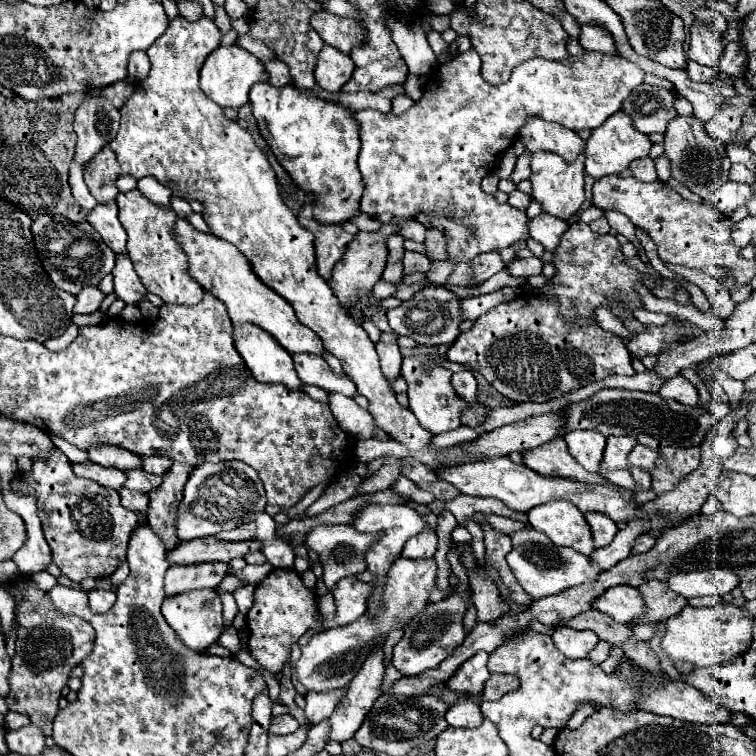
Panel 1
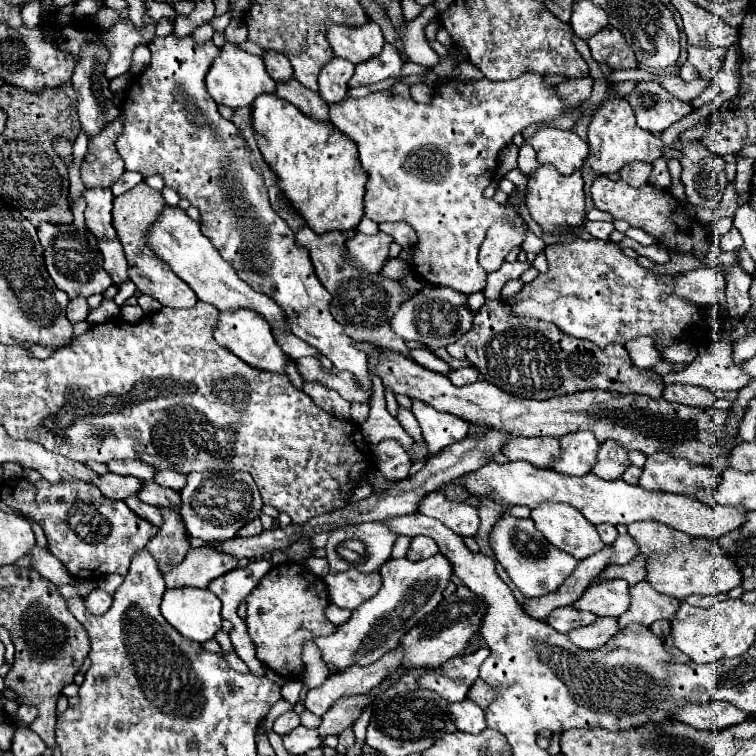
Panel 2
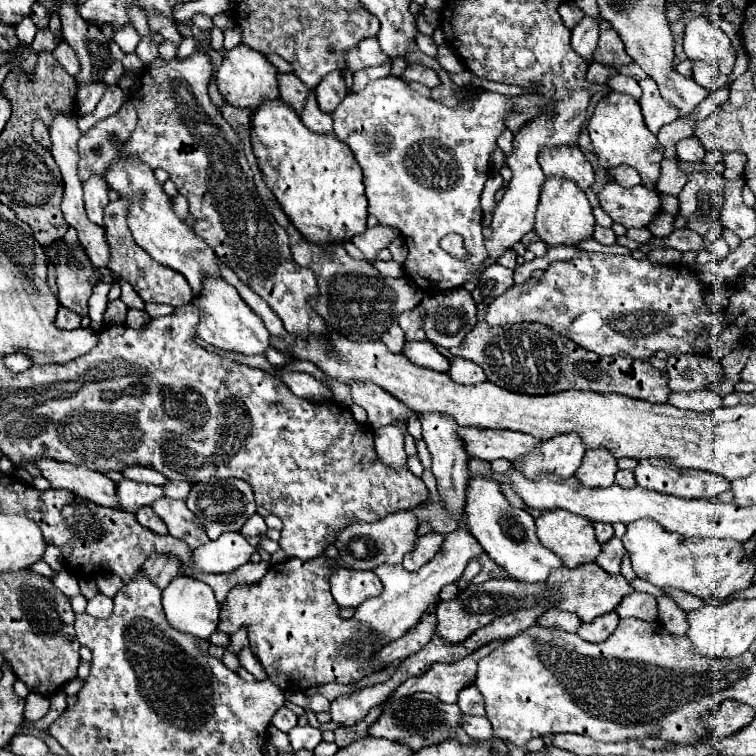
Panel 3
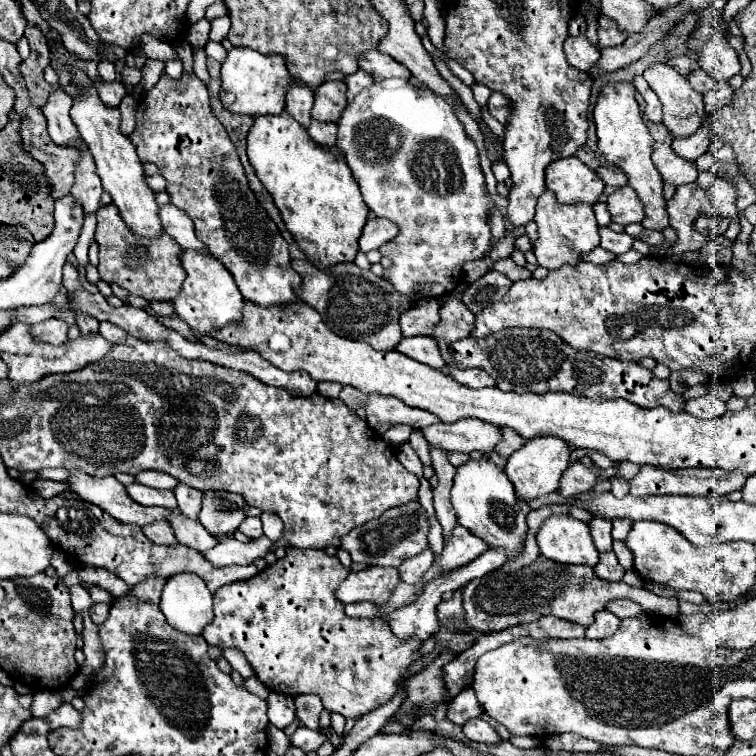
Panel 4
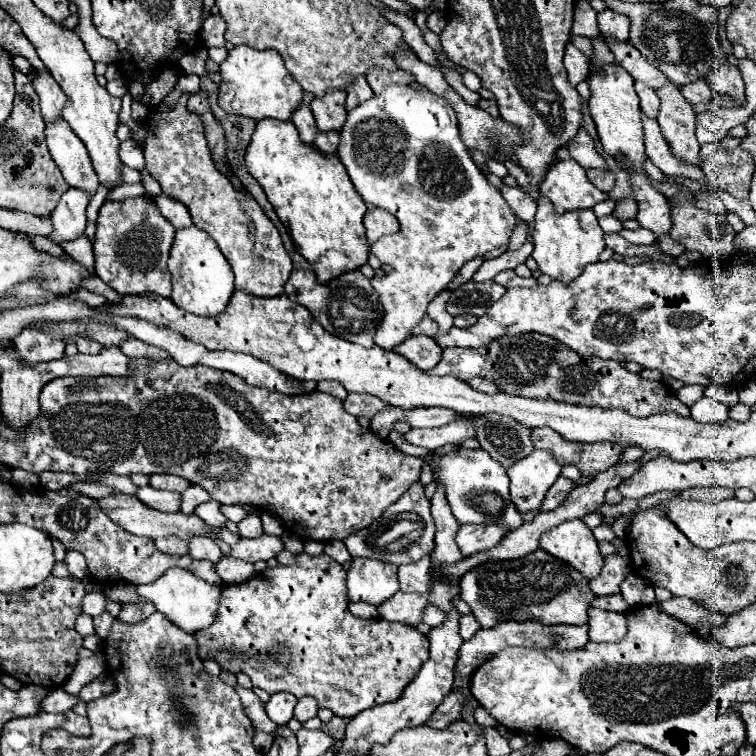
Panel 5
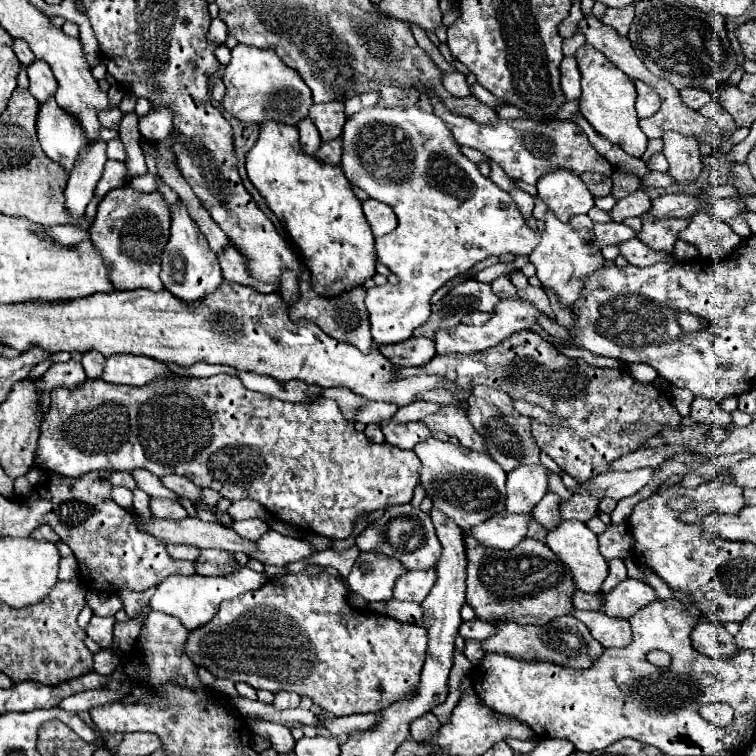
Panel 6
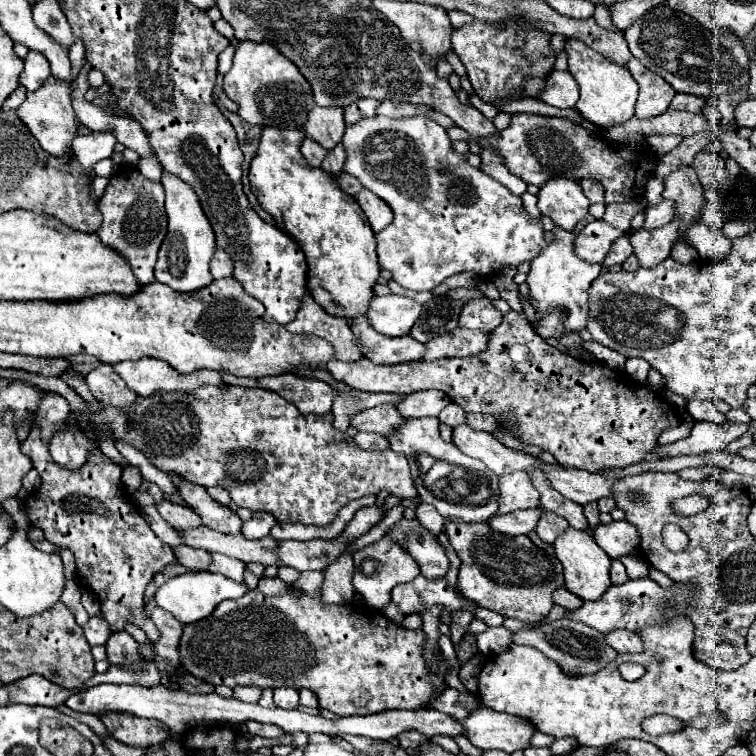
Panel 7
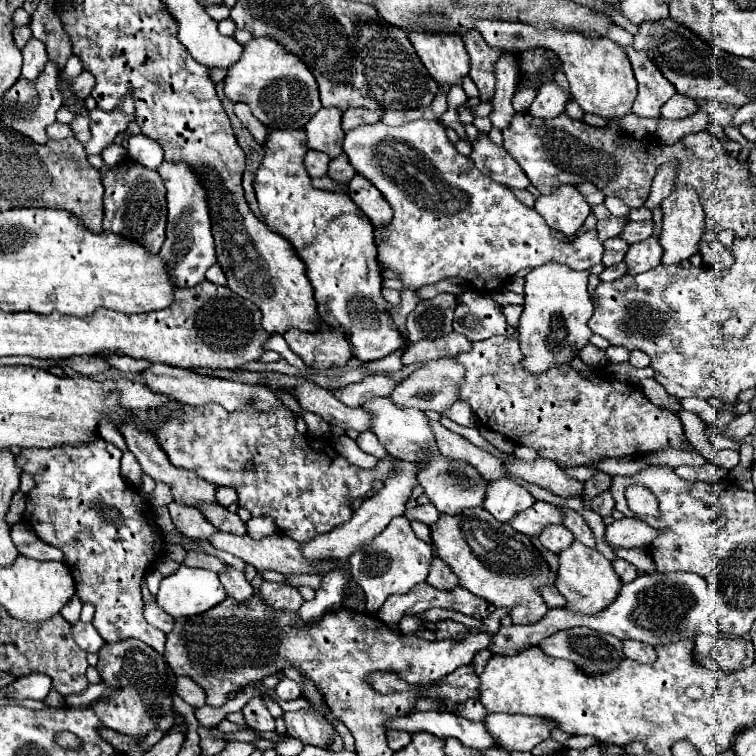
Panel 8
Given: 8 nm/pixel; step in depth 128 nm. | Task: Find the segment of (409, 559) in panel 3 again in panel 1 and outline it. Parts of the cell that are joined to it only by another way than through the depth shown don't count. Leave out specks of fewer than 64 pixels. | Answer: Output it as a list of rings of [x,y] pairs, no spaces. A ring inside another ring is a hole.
[[[426,528],[418,536],[406,542],[402,556],[404,558],[432,558],[436,552],[436,544],[438,544],[436,534],[430,528]]]

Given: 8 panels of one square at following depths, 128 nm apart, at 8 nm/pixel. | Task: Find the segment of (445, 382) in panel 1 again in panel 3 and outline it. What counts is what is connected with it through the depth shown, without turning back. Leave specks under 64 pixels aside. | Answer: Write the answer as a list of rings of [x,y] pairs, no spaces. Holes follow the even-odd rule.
[[[424,412],[420,422],[422,422],[422,438],[428,444],[428,450],[432,454],[432,472],[438,480],[438,492],[446,508],[454,514],[454,518],[460,518],[464,510],[464,496],[468,486],[468,472],[466,472],[468,454],[464,450],[464,440],[460,442],[458,424],[450,416],[444,416],[438,412]]]

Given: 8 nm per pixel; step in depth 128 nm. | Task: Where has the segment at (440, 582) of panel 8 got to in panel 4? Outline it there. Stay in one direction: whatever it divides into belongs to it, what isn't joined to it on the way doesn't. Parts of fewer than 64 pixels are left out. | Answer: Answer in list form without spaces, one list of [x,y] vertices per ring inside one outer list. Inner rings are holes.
[[[408,441],[404,442],[398,452],[398,460],[412,474],[418,478],[423,476],[423,464]],[[410,502],[398,508],[390,508],[380,518],[352,528],[352,532],[342,536],[342,548],[352,556],[356,564],[364,566],[392,566],[398,568],[402,560],[416,556],[428,544],[428,522],[424,508],[418,502]]]

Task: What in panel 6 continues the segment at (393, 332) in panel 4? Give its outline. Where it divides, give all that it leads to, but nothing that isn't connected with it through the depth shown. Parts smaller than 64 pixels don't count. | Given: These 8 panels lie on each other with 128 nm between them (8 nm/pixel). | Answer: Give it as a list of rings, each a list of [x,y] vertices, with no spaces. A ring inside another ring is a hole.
[[[300,280],[300,294],[298,294],[298,300],[290,306],[290,316],[292,316],[294,322],[300,320],[300,318],[312,320],[328,336],[336,338],[338,342],[348,342],[348,344],[356,346],[360,352],[370,352],[372,336],[370,336],[370,322],[368,322],[368,310],[366,310],[364,298],[366,298],[366,288],[364,286],[356,286],[356,288],[346,290],[338,296],[326,298],[326,296],[316,294],[308,280]]]

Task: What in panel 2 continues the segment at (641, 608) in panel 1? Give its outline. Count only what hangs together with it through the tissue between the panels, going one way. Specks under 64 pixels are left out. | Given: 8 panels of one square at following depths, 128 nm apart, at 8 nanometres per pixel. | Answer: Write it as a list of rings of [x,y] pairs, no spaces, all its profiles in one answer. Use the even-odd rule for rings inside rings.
[[[606,580],[592,582],[580,600],[574,602],[574,608],[596,612],[598,616],[618,618],[630,606],[630,586],[624,580]]]

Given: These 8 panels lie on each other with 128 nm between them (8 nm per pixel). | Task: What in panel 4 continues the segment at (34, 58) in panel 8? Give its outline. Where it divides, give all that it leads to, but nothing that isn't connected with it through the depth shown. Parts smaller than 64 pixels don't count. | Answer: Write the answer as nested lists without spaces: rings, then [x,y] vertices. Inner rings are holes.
[[[52,92],[48,104],[42,108],[48,120],[48,134],[56,144],[70,144],[72,140],[80,138],[76,124],[72,124],[70,108],[74,100],[66,92]]]

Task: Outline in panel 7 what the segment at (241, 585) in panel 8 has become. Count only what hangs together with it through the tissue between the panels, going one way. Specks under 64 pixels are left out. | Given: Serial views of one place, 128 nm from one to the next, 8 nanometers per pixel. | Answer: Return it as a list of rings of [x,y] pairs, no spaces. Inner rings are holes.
[[[210,554],[210,556],[212,556],[212,562],[208,566],[210,572],[224,574],[226,578],[232,578],[232,580],[244,578],[244,566],[246,566],[244,562],[230,558],[230,556],[224,556],[224,554]]]

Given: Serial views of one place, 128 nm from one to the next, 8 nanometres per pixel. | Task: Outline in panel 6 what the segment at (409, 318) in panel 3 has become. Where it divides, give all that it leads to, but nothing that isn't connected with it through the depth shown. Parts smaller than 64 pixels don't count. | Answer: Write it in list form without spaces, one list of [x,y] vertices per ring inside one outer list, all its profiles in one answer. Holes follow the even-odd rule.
[[[470,278],[458,284],[440,302],[432,306],[430,318],[420,326],[420,334],[426,338],[434,338],[440,328],[458,326],[462,316],[466,316],[468,312],[492,312],[498,300],[500,298],[492,292],[490,284]]]

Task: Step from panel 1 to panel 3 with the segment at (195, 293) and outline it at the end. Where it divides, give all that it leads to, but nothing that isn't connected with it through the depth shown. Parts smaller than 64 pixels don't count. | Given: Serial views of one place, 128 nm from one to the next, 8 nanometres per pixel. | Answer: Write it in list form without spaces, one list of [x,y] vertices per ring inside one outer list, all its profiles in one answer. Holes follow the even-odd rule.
[[[118,198],[114,202],[110,202],[104,208],[104,230],[106,230],[106,240],[112,248],[112,258],[108,268],[112,272],[116,272],[122,280],[130,282],[134,286],[134,290],[140,294],[140,298],[144,302],[156,302],[156,304],[168,304],[172,308],[190,304],[194,294],[192,288],[188,286],[188,282],[184,280],[184,276],[180,276],[178,272],[172,272],[170,268],[158,264],[156,260],[152,260],[134,240],[130,234],[130,228],[126,224],[128,220],[128,208],[130,208],[130,200],[128,198]]]

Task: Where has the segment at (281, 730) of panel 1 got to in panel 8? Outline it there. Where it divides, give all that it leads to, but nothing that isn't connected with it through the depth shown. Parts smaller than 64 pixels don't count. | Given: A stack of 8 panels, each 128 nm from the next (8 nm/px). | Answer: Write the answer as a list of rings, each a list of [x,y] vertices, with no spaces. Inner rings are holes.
[[[284,676],[284,678],[280,680],[280,684],[276,686],[276,694],[278,694],[278,698],[284,700],[284,702],[288,702],[288,700],[296,700],[296,698],[302,696],[300,686],[298,686],[294,680],[286,678],[286,676]]]

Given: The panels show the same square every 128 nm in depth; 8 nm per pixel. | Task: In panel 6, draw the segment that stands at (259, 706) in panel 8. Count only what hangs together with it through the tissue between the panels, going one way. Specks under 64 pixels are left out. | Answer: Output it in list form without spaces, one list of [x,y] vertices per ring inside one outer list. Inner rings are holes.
[[[256,722],[252,724],[252,730],[264,738],[268,738],[272,742],[272,748],[278,754],[290,754],[294,752],[294,738],[290,734],[290,730],[286,726],[274,724],[274,722]]]

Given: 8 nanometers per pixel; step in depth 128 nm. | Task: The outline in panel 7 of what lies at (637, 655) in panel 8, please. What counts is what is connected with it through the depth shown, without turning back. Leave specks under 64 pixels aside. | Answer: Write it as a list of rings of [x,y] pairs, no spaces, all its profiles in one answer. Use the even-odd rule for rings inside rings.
[[[616,630],[616,632],[608,632],[604,634],[604,640],[616,650],[616,652],[642,652],[642,640],[636,632],[628,632],[628,630]]]

